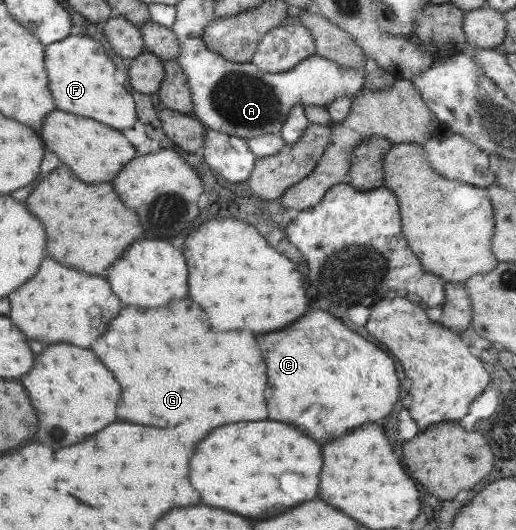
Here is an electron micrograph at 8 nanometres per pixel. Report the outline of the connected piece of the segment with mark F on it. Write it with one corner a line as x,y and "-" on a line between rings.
69,34
58,42
44,46
44,68
56,110
92,118
118,130
132,128
136,122
130,94
114,79
114,64
105,54
104,47
88,35

